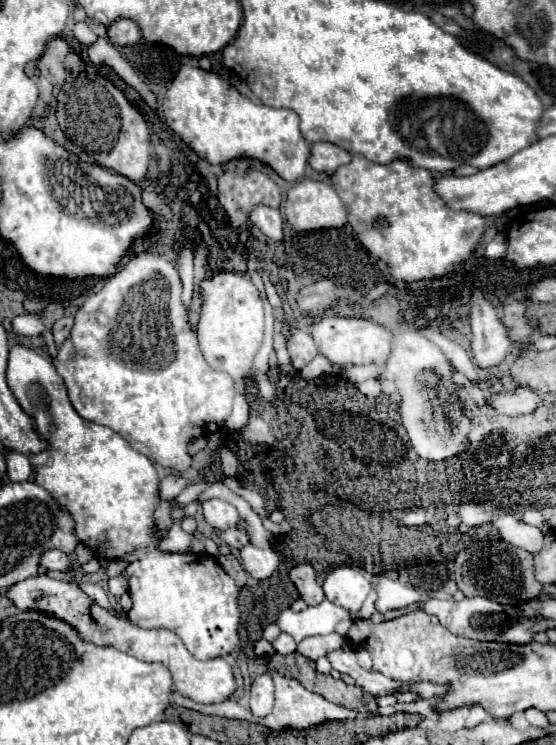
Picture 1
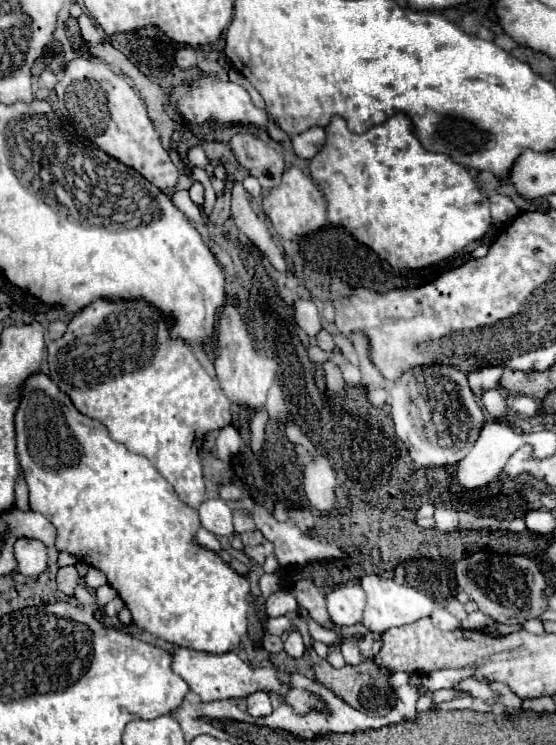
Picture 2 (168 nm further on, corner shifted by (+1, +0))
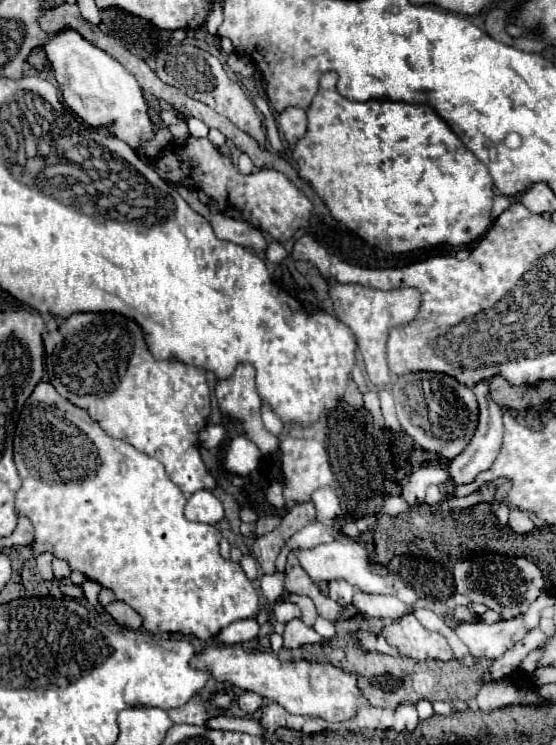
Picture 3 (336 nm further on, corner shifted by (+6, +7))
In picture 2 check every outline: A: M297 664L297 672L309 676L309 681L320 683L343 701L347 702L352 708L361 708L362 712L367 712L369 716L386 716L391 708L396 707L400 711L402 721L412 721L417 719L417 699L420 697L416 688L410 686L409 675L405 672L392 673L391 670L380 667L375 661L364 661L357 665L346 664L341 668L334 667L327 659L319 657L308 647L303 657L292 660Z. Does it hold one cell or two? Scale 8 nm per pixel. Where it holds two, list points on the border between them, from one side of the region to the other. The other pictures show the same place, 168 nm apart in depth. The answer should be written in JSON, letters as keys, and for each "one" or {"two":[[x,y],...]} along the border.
{"A":{"two":[[392,673],[389,676],[388,684],[393,689],[396,706]]}}

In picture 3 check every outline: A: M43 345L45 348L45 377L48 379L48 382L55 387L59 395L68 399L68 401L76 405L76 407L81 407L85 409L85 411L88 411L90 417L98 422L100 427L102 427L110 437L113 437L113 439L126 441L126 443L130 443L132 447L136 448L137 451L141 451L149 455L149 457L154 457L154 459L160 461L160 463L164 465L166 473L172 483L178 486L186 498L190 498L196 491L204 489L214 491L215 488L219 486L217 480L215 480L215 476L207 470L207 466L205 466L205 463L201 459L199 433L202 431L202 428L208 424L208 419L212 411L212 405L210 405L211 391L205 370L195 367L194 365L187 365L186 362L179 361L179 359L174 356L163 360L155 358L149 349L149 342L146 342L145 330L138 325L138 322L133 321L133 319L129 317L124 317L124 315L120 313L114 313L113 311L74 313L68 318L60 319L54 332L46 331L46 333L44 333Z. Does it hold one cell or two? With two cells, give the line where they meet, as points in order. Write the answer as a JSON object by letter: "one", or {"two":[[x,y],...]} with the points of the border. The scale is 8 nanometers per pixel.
{"A":"one"}

